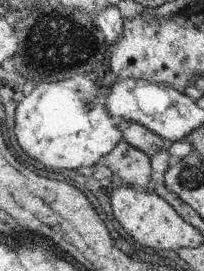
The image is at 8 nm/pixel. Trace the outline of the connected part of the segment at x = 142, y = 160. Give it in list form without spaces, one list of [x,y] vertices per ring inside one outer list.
[[[122,139],[101,159],[127,186],[150,189],[154,179],[150,157]]]

